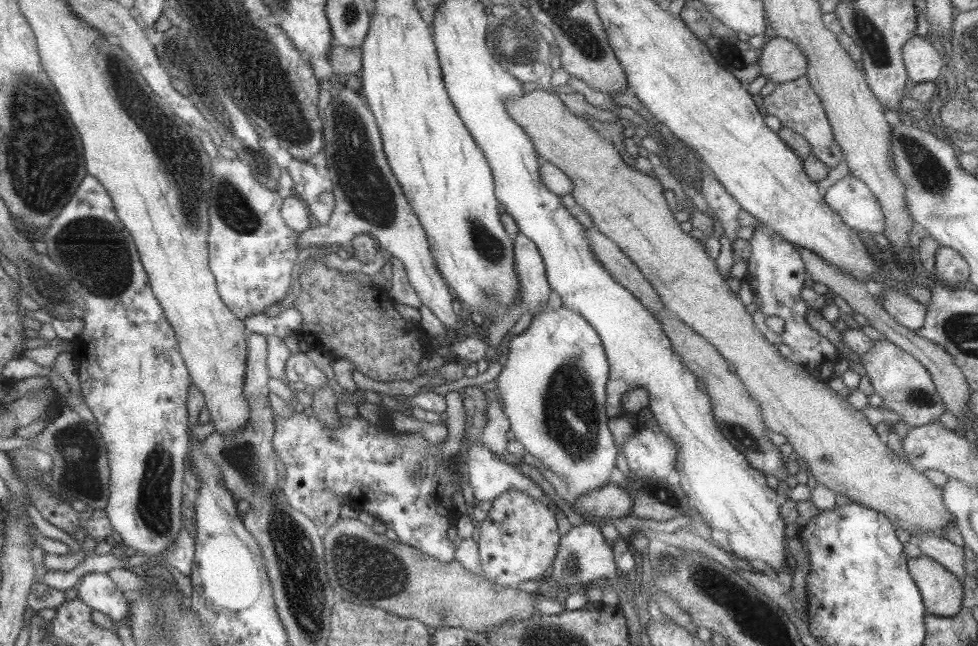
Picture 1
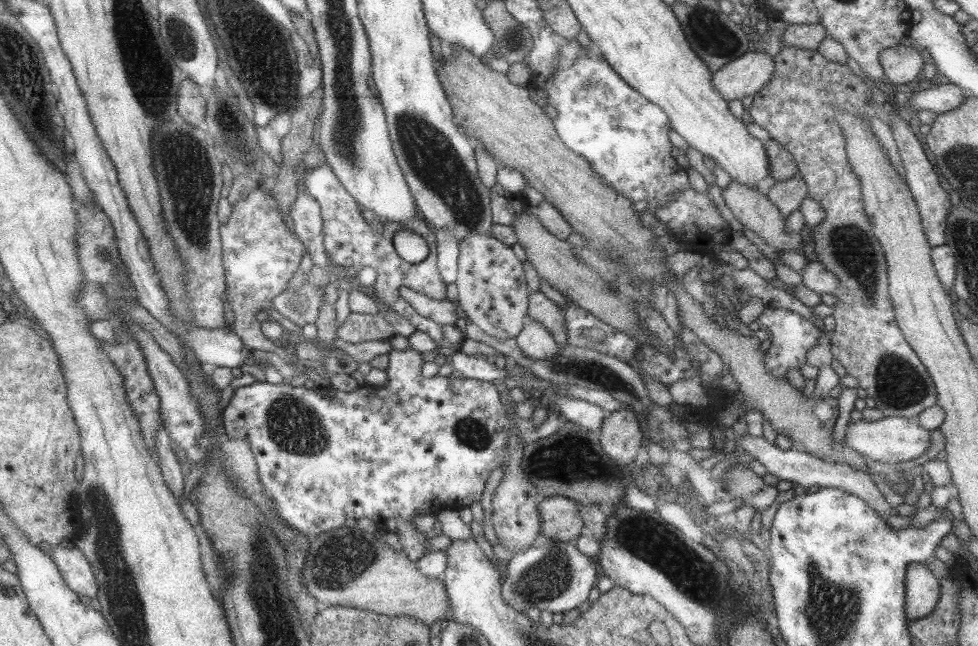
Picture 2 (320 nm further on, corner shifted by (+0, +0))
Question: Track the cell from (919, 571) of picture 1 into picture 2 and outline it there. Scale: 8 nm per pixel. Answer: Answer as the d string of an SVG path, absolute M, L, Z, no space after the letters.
M923 563L907 565L904 576L904 613L908 620L923 618L935 608L940 595L938 582Z

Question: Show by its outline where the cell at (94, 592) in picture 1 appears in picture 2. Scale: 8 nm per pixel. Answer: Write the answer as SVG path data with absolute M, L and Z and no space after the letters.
M65 544L51 547L49 555L60 569L64 581L75 594L93 598L98 591L91 565L86 555L77 547L65 547Z

